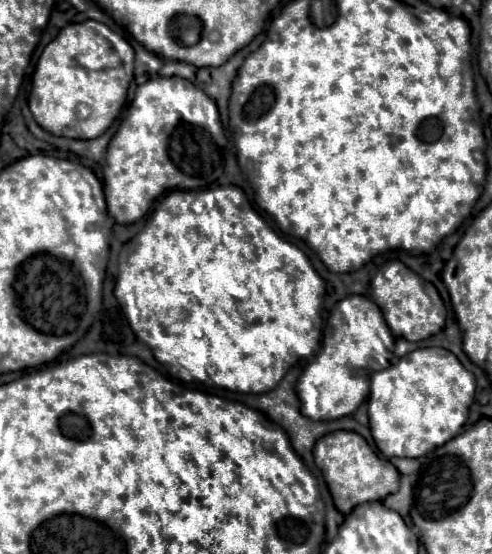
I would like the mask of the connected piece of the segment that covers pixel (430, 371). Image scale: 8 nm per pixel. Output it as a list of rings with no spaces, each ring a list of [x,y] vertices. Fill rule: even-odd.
[[[419,348],[395,366],[371,374],[369,426],[387,458],[419,458],[443,446],[463,428],[475,394],[475,376],[445,348]]]

